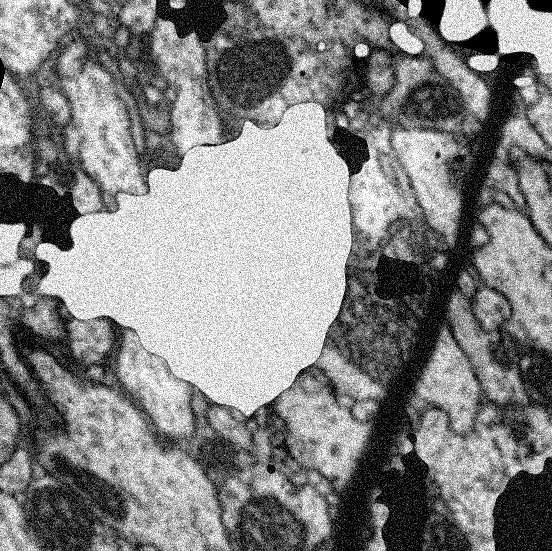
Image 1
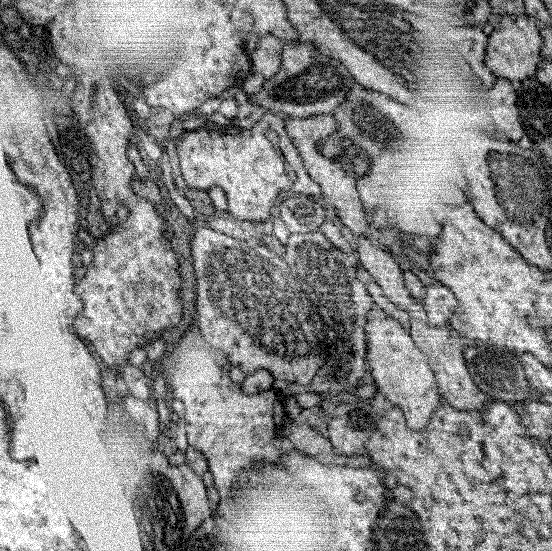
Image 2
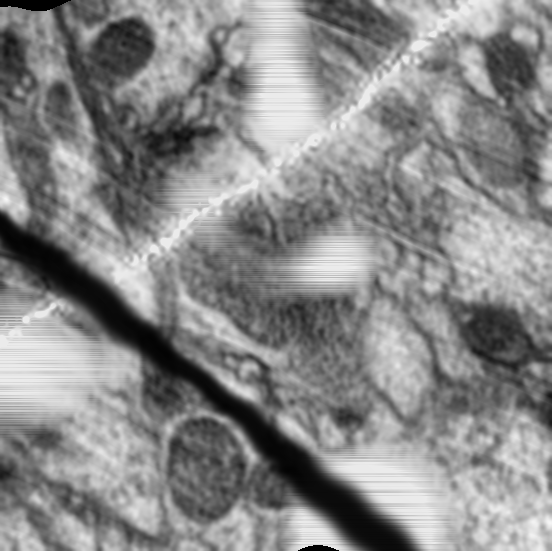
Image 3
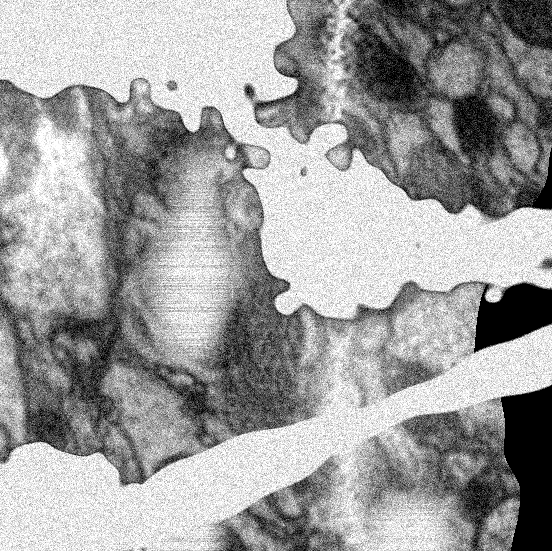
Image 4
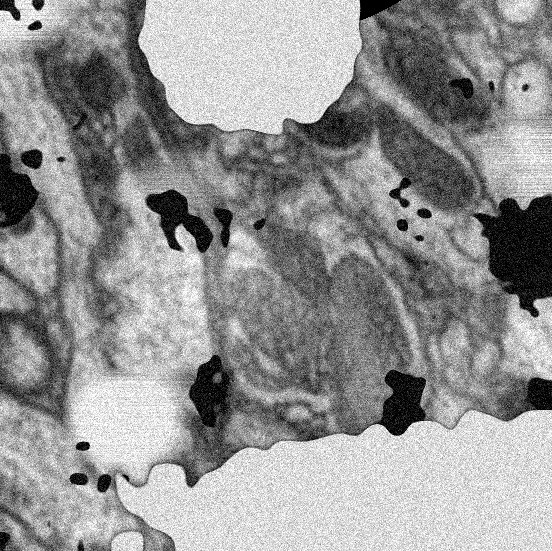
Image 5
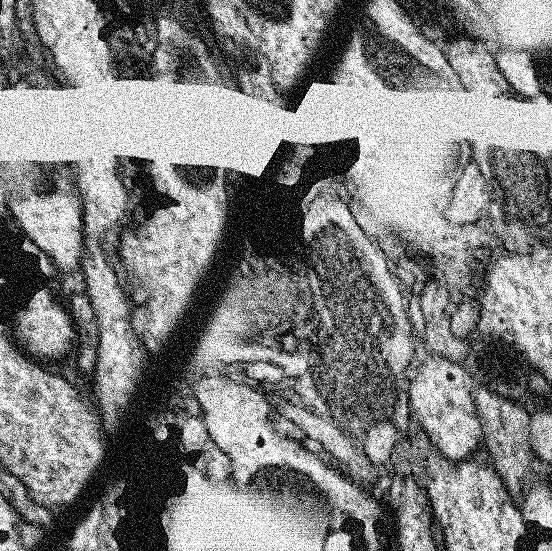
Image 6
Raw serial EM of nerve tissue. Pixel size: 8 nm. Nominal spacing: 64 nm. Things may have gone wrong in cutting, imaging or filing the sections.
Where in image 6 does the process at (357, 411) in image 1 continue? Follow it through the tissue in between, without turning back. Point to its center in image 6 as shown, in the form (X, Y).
(259, 371)

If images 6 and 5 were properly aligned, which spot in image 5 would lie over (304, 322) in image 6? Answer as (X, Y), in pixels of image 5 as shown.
(326, 357)

